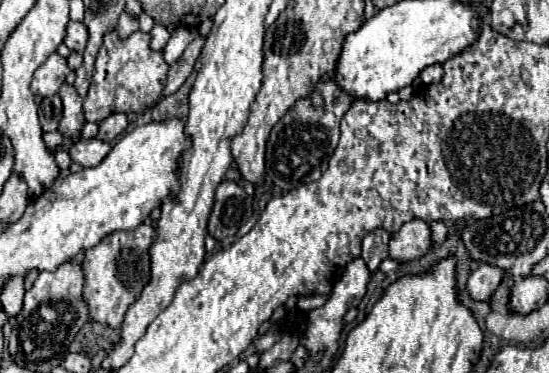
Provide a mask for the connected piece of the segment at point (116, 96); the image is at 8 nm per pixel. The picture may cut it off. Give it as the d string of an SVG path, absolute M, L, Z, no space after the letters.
M109 30L103 38L103 46L95 60L95 74L89 86L89 94L83 100L83 112L87 122L99 122L109 114L137 114L147 108L153 108L167 82L169 64L163 58L163 50L151 50L151 34L133 32L127 38L121 38L117 30Z

